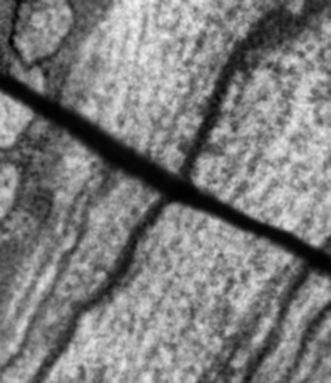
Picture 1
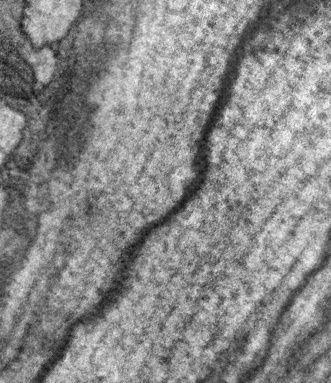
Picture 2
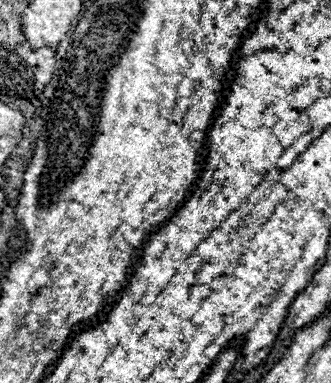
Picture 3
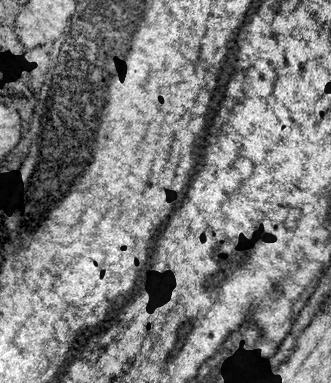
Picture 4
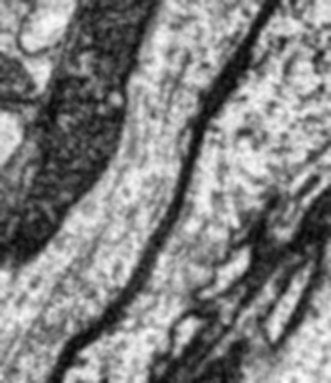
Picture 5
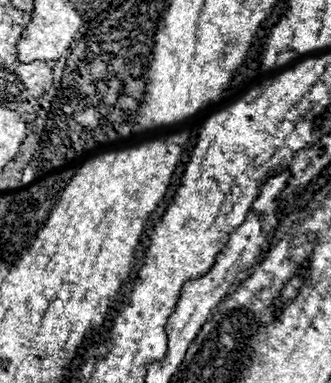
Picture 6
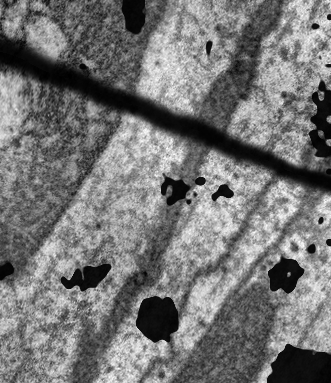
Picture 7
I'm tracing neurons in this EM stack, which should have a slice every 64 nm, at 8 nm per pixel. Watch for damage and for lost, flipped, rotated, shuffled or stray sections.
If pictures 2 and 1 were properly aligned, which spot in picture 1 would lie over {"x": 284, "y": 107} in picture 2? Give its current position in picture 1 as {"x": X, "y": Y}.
{"x": 280, "y": 114}

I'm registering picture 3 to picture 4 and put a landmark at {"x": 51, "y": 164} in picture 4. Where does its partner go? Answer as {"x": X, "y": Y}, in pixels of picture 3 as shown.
{"x": 54, "y": 163}

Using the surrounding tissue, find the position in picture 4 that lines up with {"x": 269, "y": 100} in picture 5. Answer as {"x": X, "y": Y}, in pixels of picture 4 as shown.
{"x": 265, "y": 101}

